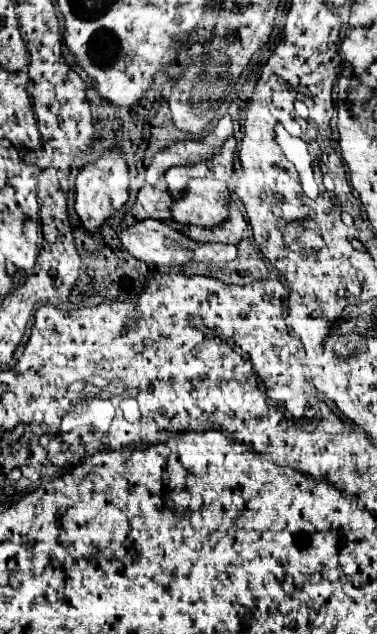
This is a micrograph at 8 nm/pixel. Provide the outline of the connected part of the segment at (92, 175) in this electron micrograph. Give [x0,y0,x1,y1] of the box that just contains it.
[76,146,130,232]

